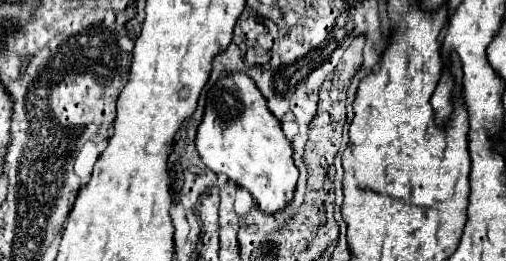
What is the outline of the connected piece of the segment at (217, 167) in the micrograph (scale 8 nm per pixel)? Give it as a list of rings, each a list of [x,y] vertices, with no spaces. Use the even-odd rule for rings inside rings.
[[[235,72],[221,78],[207,92],[207,106],[203,122],[197,128],[195,144],[205,166],[245,188],[255,198],[261,212],[279,212],[293,200],[299,180],[299,170],[293,162],[293,146],[253,78]]]

